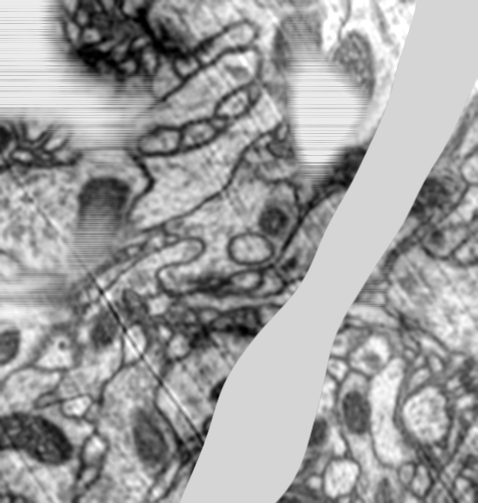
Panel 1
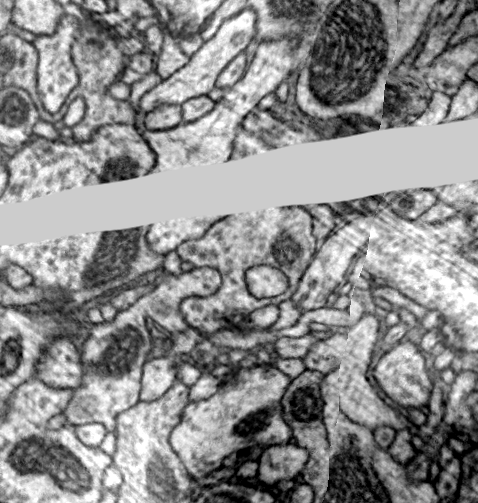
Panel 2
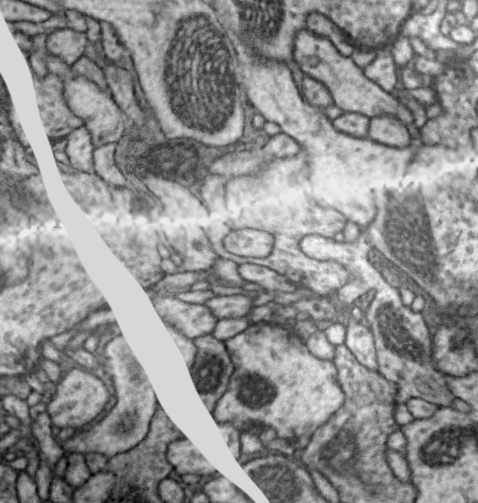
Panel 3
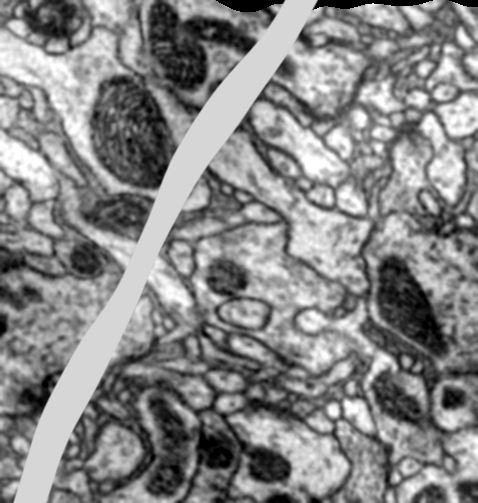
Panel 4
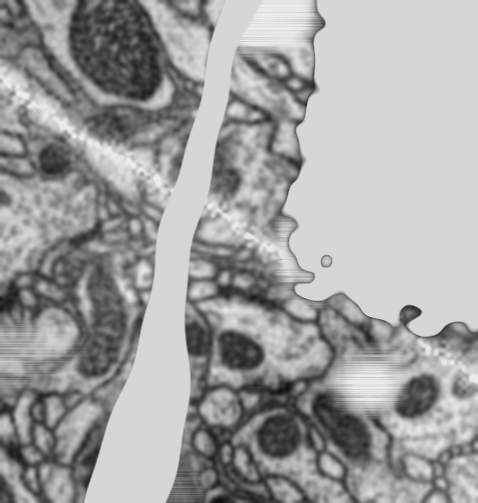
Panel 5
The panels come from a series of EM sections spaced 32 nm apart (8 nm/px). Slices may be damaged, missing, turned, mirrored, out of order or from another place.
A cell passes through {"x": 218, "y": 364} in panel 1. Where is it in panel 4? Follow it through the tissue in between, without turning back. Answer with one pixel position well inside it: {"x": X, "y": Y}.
{"x": 282, "y": 459}

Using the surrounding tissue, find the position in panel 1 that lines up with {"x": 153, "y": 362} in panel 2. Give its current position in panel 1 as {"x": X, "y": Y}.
{"x": 132, "y": 329}

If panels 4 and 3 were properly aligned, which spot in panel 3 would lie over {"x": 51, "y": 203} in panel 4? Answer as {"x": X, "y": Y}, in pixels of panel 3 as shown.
{"x": 112, "y": 145}

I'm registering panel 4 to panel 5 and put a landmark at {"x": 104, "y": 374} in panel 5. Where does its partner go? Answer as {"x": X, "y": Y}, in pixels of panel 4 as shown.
{"x": 174, "y": 496}

